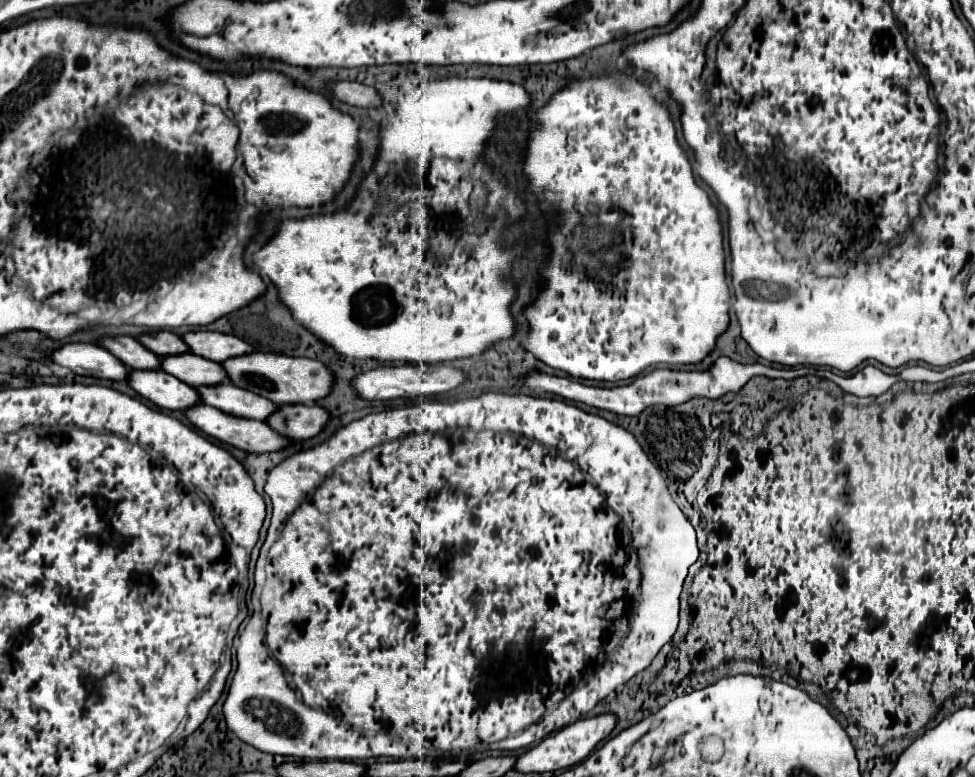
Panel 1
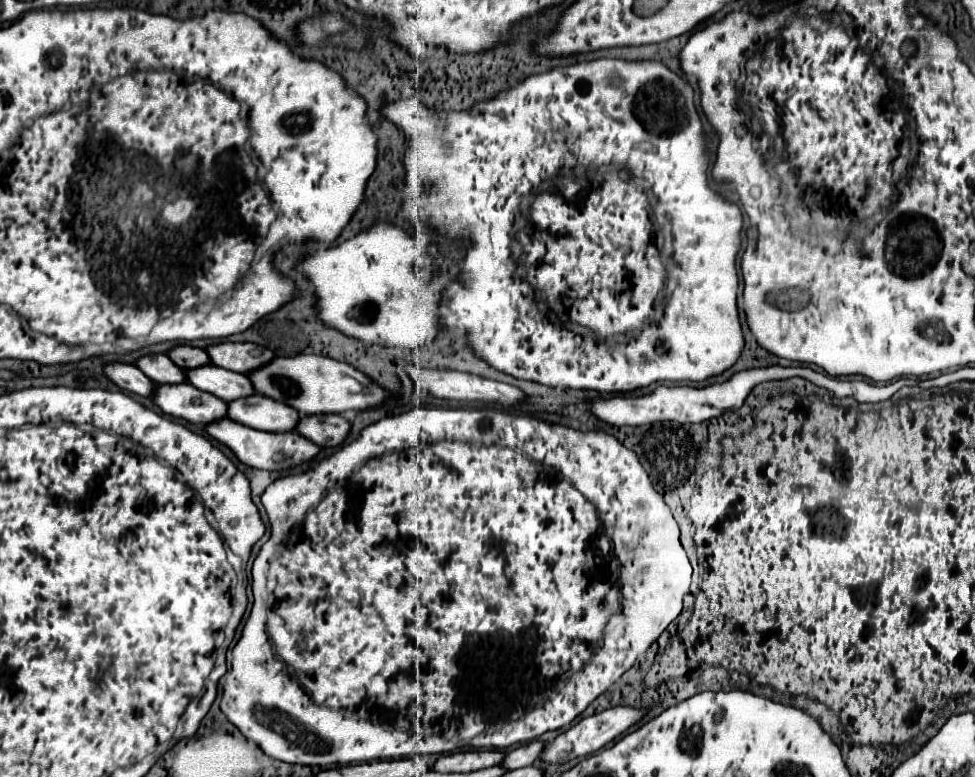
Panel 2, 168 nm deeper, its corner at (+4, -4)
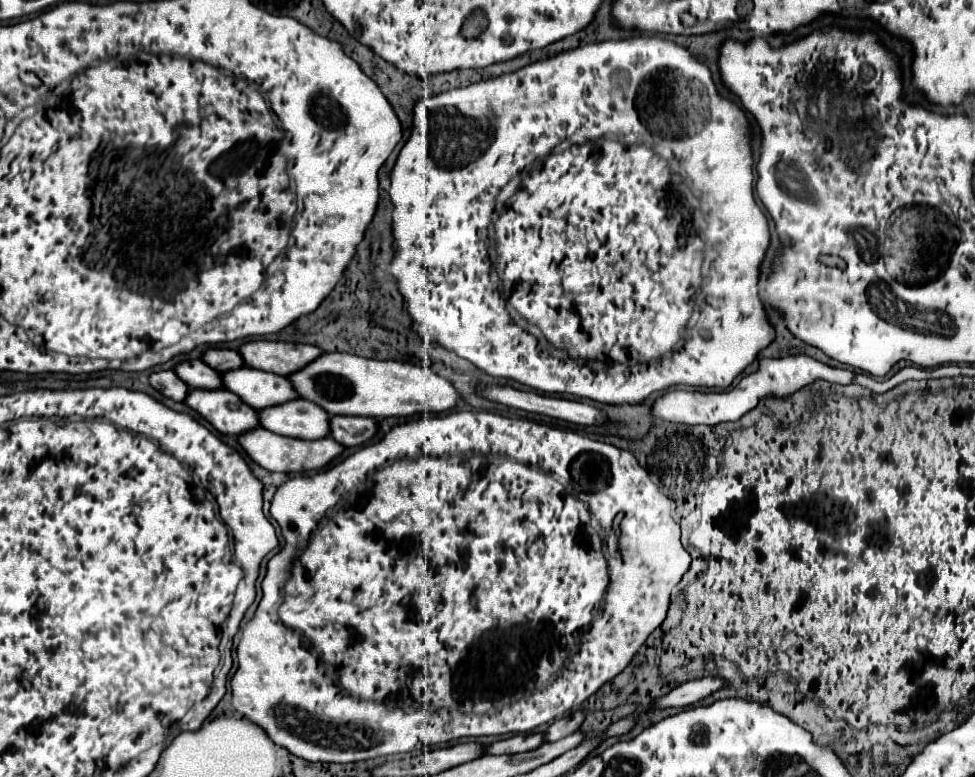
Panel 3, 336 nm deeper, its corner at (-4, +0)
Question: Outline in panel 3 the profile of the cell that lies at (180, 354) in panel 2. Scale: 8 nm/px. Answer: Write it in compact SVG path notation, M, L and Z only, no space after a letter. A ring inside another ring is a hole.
M209 349L205 351L203 361L219 373L227 373L245 365L239 351L231 351L231 349Z

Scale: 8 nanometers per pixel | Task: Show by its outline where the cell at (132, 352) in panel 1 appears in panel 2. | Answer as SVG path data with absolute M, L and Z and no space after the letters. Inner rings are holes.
M145 355L139 357L135 361L135 367L139 367L151 381L155 383L183 383L185 381L185 373L183 369L179 369L177 365L173 365L173 361L167 355Z

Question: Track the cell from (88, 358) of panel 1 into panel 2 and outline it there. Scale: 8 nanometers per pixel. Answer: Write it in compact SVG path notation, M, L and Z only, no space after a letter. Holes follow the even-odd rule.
M105 363L103 365L103 373L107 379L111 379L119 389L135 393L135 395L143 395L143 397L151 397L155 383L145 377L135 365L127 365L127 363Z

